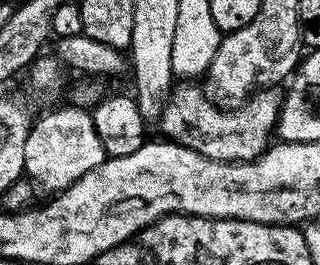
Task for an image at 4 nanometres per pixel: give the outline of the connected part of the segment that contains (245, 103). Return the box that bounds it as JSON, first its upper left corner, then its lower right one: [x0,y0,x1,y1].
[157,81,283,163]

